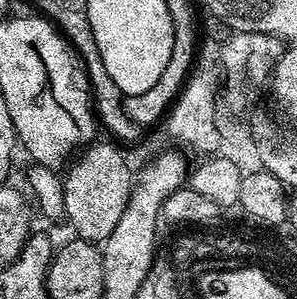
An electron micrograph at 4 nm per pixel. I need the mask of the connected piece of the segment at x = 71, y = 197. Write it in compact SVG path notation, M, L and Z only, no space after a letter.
M96 142L83 149L63 177L65 219L70 222L73 233L85 242L105 243L127 208L133 183L133 171L130 172L123 154L116 147Z

